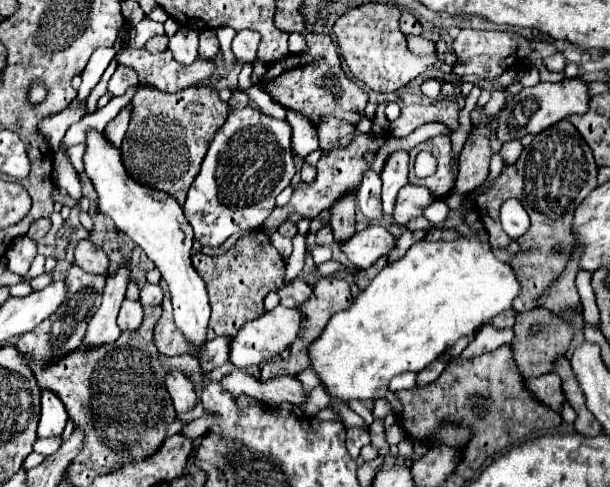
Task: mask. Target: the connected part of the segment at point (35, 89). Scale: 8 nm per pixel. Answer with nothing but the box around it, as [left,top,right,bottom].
[27,81,47,105]

